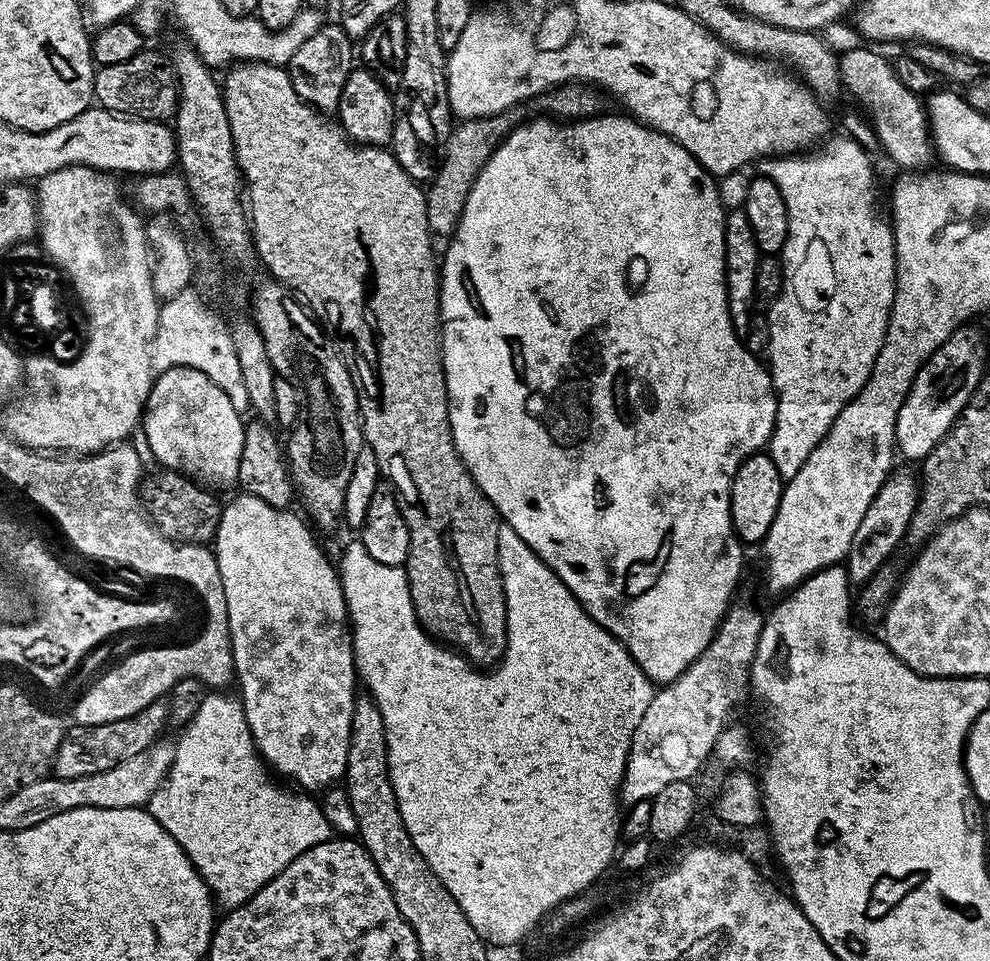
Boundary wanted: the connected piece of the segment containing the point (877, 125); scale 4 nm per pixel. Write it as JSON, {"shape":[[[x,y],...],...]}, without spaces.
{"shape":[[[864,46],[868,48],[852,48],[849,52],[840,52],[838,59],[840,61],[840,82],[843,91],[849,92],[858,103],[861,104],[863,115],[870,121],[873,130],[876,132],[877,145],[900,167],[900,170],[920,170],[925,167],[928,159],[933,159],[934,149],[932,138],[928,131],[928,113],[926,104],[917,93],[911,92],[902,84],[901,79],[892,69],[892,60],[882,53],[875,52],[875,47]]]}

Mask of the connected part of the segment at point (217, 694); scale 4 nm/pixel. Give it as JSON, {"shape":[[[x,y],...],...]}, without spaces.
{"shape":[[[212,690],[207,694],[209,696],[199,697],[192,719],[179,733],[180,741],[176,740],[174,744],[173,764],[169,766],[160,788],[149,798],[146,808],[172,835],[174,842],[182,846],[190,862],[204,877],[204,885],[212,893],[215,903],[221,909],[231,910],[245,904],[255,892],[266,886],[266,882],[286,870],[298,854],[310,850],[310,846],[333,839],[334,833],[317,801],[315,804],[304,797],[307,795],[295,791],[283,792],[268,781],[269,773],[256,750],[239,699],[235,695],[227,696],[229,693],[224,690]]]}

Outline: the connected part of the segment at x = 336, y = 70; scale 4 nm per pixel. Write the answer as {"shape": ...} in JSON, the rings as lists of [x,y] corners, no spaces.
{"shape":[[[325,23],[324,27],[318,30],[318,34],[312,35],[307,42],[302,42],[302,47],[294,53],[294,58],[290,58],[290,62],[286,65],[288,77],[298,94],[298,98],[302,98],[305,104],[308,104],[318,112],[325,114],[335,113],[338,102],[342,98],[342,86],[346,86],[346,78],[352,73],[354,67],[354,61],[352,61],[354,48],[351,48],[348,44],[351,44],[350,38],[345,34],[339,23]]]}

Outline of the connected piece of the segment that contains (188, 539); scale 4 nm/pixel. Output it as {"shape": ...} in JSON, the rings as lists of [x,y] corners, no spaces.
{"shape":[[[177,471],[158,472],[157,476],[152,476],[149,480],[147,477],[142,484],[142,504],[156,528],[166,539],[185,544],[207,545],[215,541],[222,511],[221,501],[216,501],[207,487]]]}

